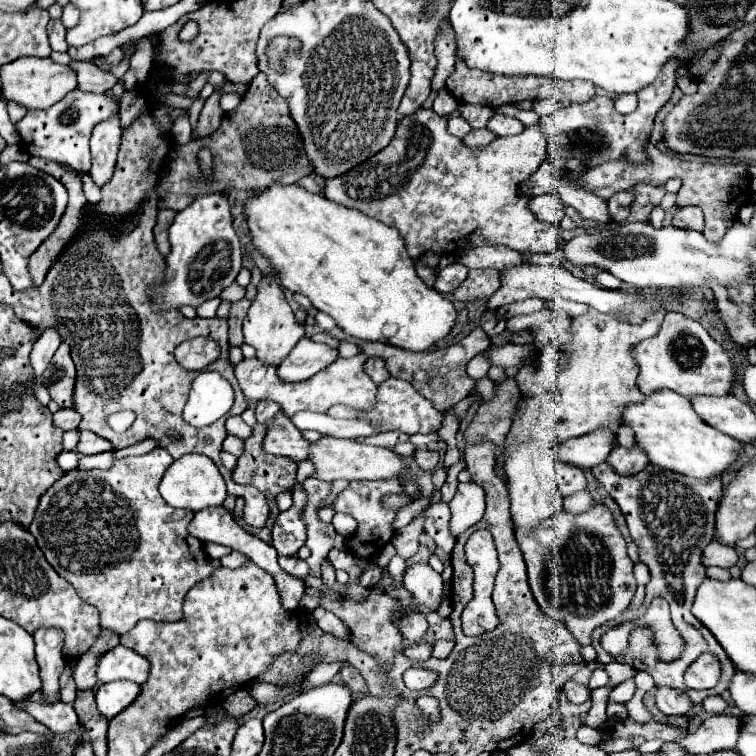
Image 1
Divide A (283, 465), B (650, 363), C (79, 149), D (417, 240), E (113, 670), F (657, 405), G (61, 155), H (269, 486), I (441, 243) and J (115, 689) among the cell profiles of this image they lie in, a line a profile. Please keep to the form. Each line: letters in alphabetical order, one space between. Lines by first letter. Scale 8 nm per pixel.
A H
B
C G
D I
E
F
J

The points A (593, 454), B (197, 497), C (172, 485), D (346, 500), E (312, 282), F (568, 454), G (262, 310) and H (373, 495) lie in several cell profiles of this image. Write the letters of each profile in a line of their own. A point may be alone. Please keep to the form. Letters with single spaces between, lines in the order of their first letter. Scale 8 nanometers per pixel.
A F
B C
D H
E
G

